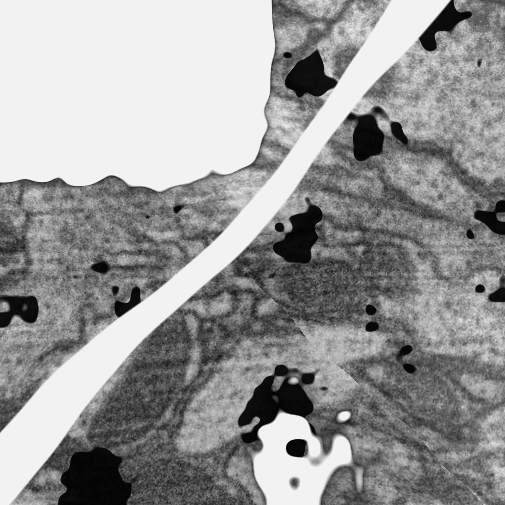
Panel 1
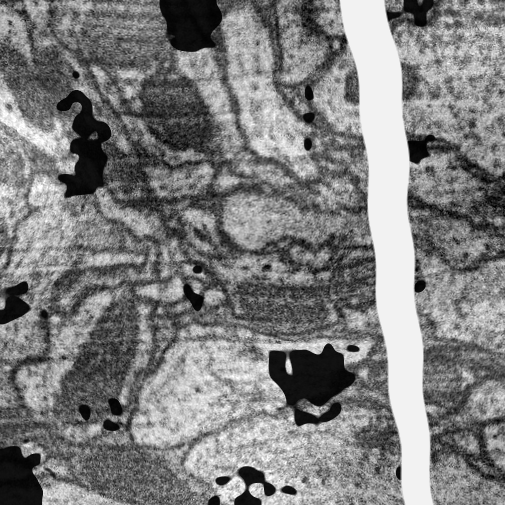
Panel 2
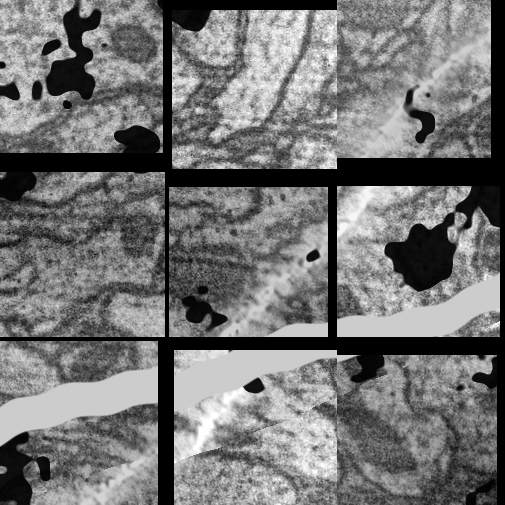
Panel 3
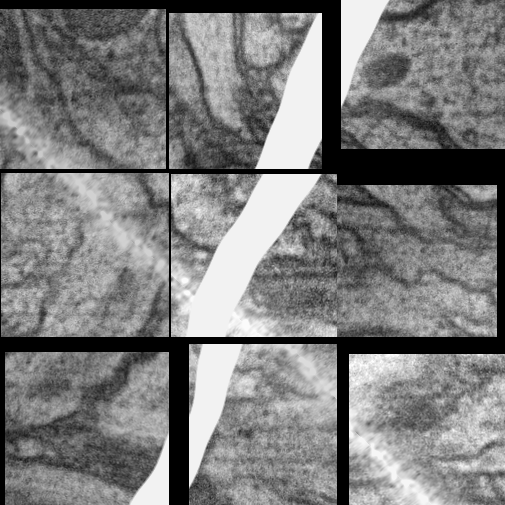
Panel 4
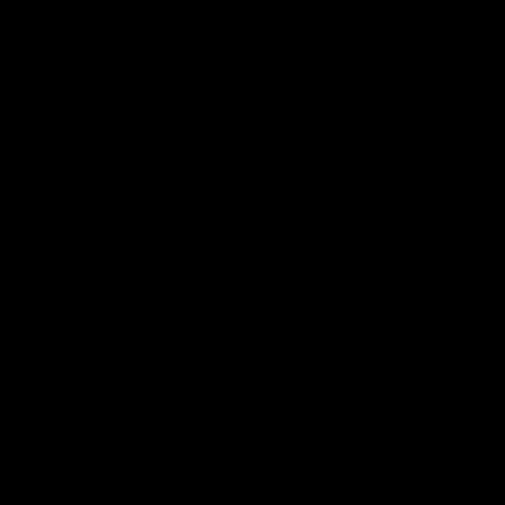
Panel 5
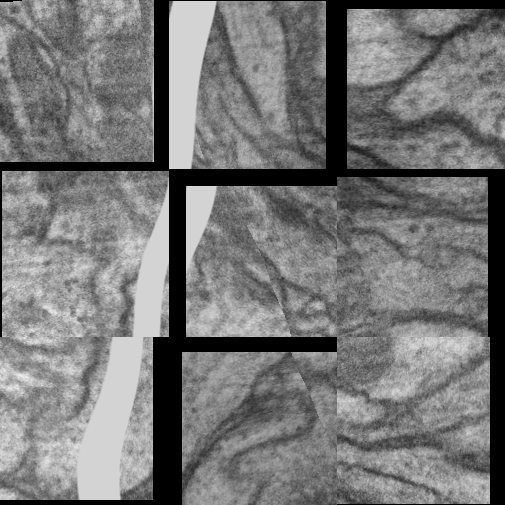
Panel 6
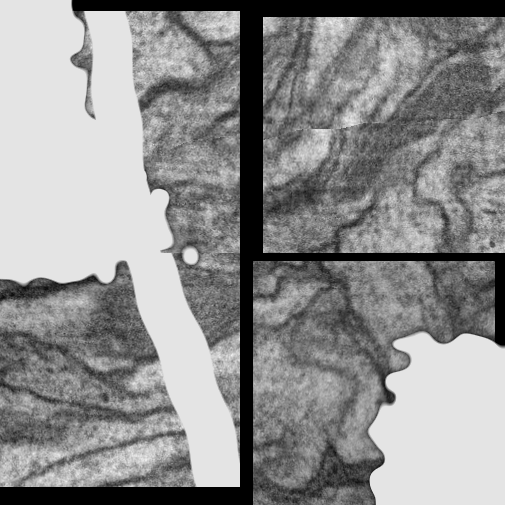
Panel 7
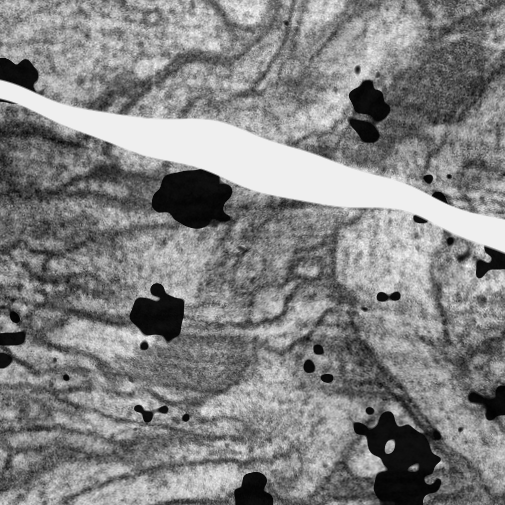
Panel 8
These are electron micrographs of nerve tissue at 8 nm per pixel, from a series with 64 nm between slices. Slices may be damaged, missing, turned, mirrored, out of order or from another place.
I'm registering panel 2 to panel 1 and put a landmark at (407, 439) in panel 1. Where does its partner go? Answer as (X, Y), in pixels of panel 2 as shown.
(368, 403)

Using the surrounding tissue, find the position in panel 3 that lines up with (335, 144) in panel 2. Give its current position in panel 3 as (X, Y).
(179, 119)

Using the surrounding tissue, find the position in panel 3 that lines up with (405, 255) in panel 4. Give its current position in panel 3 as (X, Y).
(89, 212)

